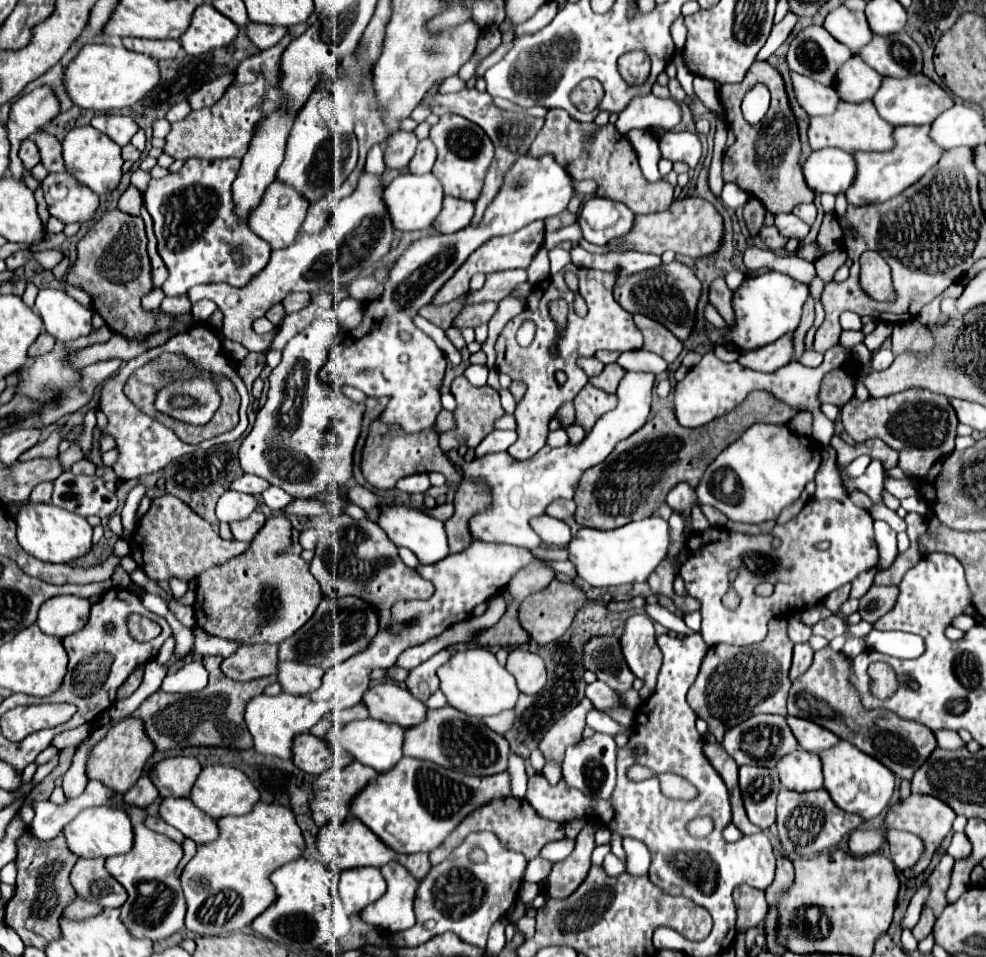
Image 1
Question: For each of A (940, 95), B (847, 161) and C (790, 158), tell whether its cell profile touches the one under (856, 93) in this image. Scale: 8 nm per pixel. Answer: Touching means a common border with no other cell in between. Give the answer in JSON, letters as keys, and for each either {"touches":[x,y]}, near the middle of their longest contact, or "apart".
{"A":{"touches":[877,89]},"B":"apart","C":"apart"}

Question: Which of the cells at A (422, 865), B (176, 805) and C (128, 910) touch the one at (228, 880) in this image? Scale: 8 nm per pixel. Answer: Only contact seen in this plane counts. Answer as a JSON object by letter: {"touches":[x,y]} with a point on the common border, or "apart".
{"A":"apart","B":{"touches":[216,838]},"C":{"touches":[185,901]}}

